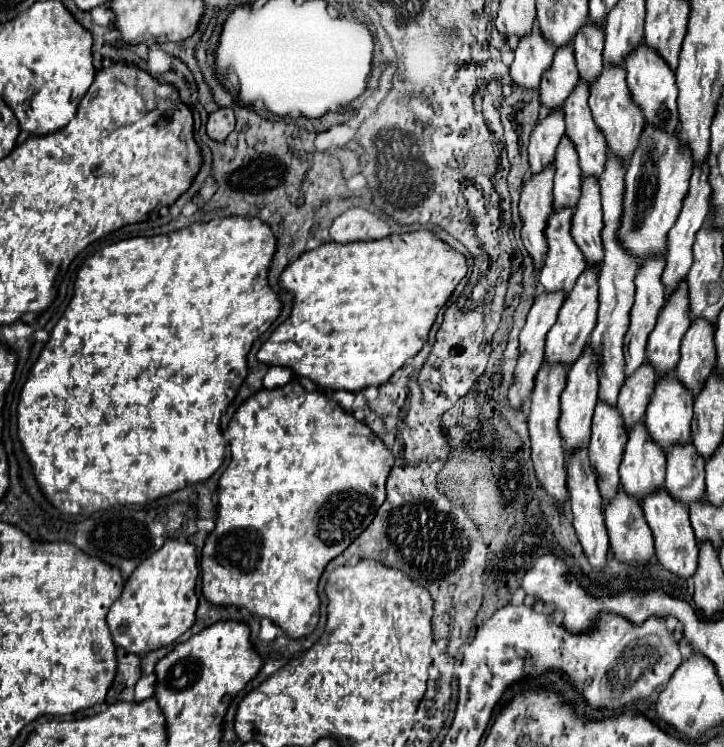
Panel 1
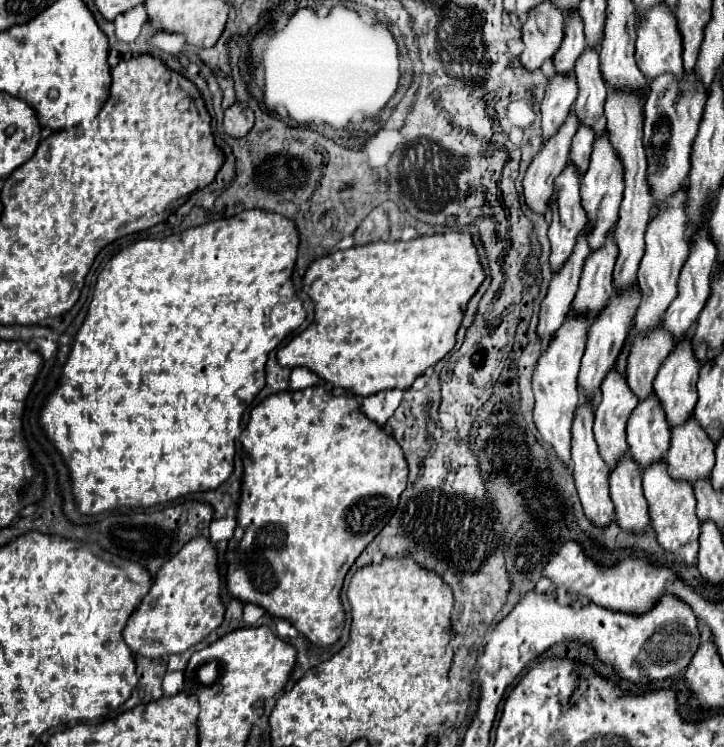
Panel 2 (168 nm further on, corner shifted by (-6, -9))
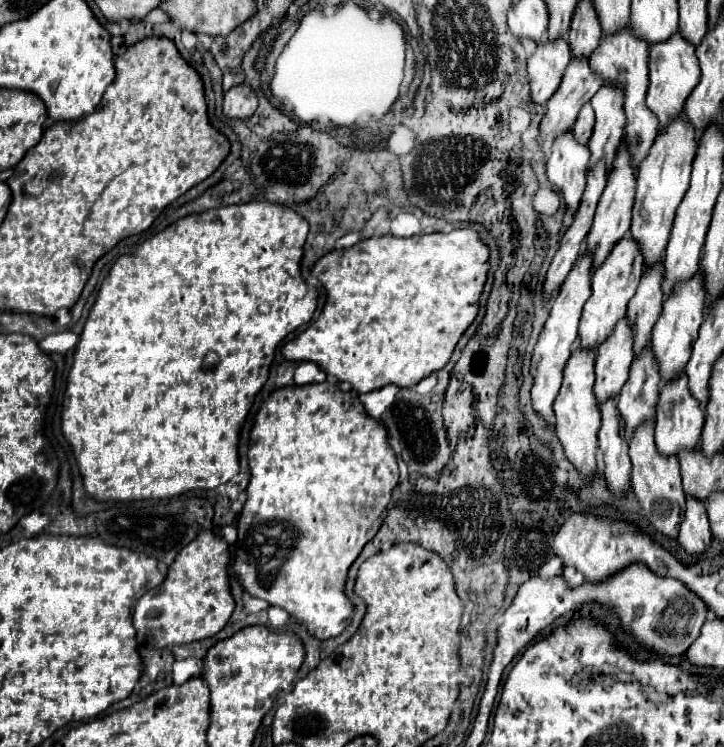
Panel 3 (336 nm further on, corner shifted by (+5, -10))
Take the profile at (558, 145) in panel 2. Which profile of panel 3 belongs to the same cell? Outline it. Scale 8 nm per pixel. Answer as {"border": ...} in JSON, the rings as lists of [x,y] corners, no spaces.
{"border":[[[571,58],[565,78],[553,98],[547,102],[547,112],[539,128],[539,144],[549,144],[557,134],[571,130],[577,114],[585,102],[601,88],[601,80],[589,70],[589,62]]]}

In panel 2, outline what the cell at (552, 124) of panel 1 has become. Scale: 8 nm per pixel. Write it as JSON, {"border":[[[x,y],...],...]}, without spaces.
{"border":[[[554,73],[548,79],[546,85],[546,95],[542,99],[542,131],[544,131],[544,141],[560,129],[564,123],[564,117],[568,117],[568,111],[572,103],[576,101],[578,95],[578,85],[574,73]]]}

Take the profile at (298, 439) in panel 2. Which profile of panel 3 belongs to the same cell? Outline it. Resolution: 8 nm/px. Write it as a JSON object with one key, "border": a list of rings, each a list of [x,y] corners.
{"border":[[[319,382],[319,384],[307,384],[307,386],[285,386],[285,388],[271,392],[271,396],[261,404],[259,412],[255,414],[249,438],[251,438],[251,444],[249,444],[247,458],[249,458],[251,478],[249,478],[249,486],[247,486],[247,500],[237,518],[239,538],[233,546],[233,552],[235,552],[235,560],[233,560],[233,568],[231,568],[233,576],[239,580],[239,584],[243,586],[243,590],[247,594],[269,602],[269,606],[279,606],[279,608],[287,610],[289,616],[293,616],[297,622],[305,624],[307,632],[313,638],[317,638],[317,640],[335,638],[345,630],[345,626],[349,624],[349,618],[353,614],[353,606],[347,600],[347,596],[343,594],[347,570],[353,564],[353,560],[359,556],[363,546],[377,534],[379,526],[383,524],[383,518],[387,514],[387,504],[391,498],[391,490],[399,482],[397,458],[395,458],[395,452],[391,450],[391,446],[387,444],[387,432],[377,420],[367,416],[365,408],[357,396],[353,396],[351,392],[343,392],[337,384]]]}

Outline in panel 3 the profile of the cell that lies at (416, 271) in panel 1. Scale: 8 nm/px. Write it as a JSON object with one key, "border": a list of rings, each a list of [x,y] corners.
{"border":[[[473,228],[451,230],[447,234],[445,232],[419,234],[419,236],[411,236],[411,238],[395,238],[389,234],[387,236],[373,236],[373,238],[361,240],[355,246],[345,248],[345,250],[331,250],[329,254],[319,258],[311,270],[311,274],[321,282],[321,286],[327,292],[327,302],[321,310],[321,316],[305,332],[301,332],[295,340],[287,342],[281,348],[281,354],[285,360],[293,360],[293,362],[315,362],[327,376],[333,376],[341,382],[349,382],[355,392],[371,392],[371,390],[383,388],[387,384],[411,388],[421,378],[429,376],[431,372],[441,370],[447,364],[457,340],[461,338],[461,334],[467,330],[467,326],[473,322],[473,318],[477,314],[477,300],[483,292],[483,284],[487,280],[487,270],[489,270],[489,248],[481,242],[479,234]]]}

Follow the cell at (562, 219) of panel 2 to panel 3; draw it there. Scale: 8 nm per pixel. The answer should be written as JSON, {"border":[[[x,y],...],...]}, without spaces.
{"border":[[[571,132],[555,138],[551,156],[545,164],[549,182],[557,188],[565,202],[565,222],[575,216],[585,190],[585,166],[589,162],[587,144],[579,144]]]}

